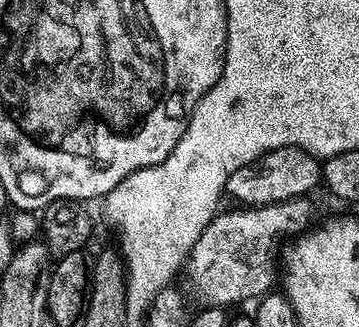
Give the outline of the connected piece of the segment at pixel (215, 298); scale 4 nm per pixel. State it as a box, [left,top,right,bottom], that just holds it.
[187,197,313,305]

